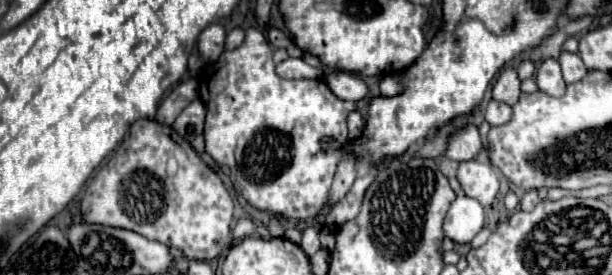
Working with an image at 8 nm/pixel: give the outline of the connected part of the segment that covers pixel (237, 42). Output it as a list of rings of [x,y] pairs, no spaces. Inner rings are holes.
[[[233,28],[233,30],[227,34],[227,40],[225,40],[225,48],[227,48],[227,50],[239,48],[239,46],[243,44],[243,38],[245,38],[245,30],[243,30],[243,28]]]

